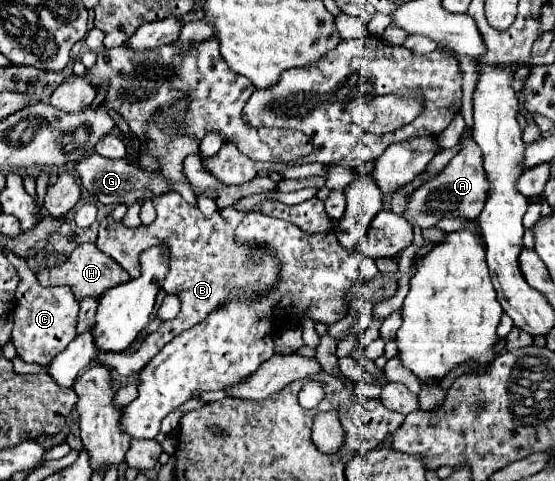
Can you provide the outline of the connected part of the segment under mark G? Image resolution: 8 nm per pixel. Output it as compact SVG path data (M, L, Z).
M84 157L76 163L74 175L76 175L78 183L82 185L82 189L86 189L90 195L94 195L100 203L104 203L104 205L120 205L120 203L130 205L134 199L144 195L148 181L152 181L160 173L148 175L144 169L132 167L126 159L110 161L110 159L104 159L104 157Z

